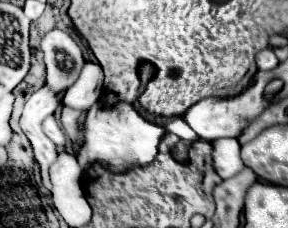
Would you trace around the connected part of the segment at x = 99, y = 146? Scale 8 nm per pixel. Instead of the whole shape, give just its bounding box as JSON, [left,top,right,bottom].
[77,102,167,174]

